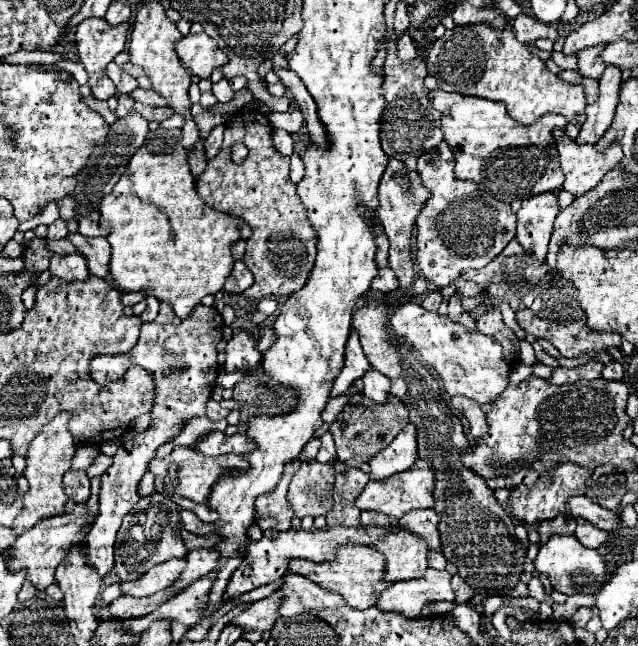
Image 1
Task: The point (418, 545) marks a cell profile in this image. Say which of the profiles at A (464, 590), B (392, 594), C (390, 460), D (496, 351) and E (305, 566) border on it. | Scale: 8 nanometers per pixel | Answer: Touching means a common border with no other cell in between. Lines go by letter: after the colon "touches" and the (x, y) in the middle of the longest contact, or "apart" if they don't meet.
A: apart
B: touches (411, 579)
C: apart
D: apart
E: touches (384, 564)

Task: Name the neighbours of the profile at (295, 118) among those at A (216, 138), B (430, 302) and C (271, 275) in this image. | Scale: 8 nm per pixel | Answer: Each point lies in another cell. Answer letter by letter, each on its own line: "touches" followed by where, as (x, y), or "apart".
A: apart
B: apart
C: touches (270, 121)

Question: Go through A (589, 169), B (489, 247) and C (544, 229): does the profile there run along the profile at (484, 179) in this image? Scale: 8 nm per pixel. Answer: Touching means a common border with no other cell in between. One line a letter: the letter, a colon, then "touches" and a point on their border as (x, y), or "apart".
A: touches (559, 165)
B: touches (471, 180)
C: touches (540, 194)

